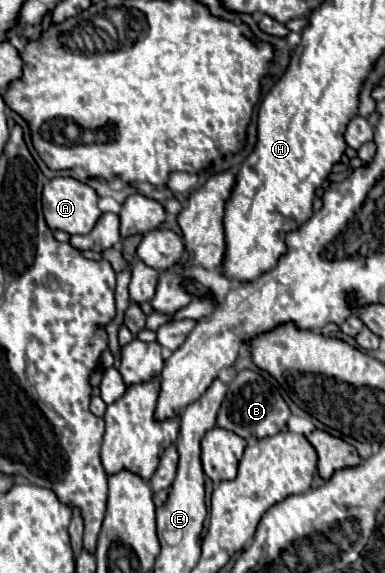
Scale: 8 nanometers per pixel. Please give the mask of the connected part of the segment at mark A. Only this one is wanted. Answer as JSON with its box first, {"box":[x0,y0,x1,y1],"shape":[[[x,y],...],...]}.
{"box":[42,177,102,235],"shape":[[[54,177],[44,185],[44,191],[42,191],[42,211],[44,211],[44,219],[46,219],[48,227],[66,231],[70,235],[92,231],[92,227],[96,225],[96,221],[102,215],[102,211],[98,209],[96,203],[98,203],[96,191],[90,185],[80,183],[72,177]]]}

